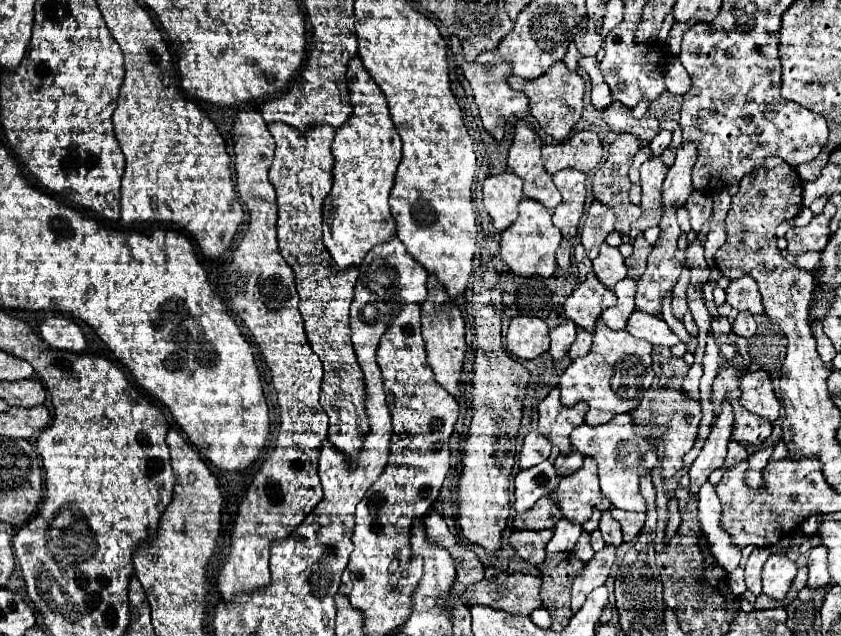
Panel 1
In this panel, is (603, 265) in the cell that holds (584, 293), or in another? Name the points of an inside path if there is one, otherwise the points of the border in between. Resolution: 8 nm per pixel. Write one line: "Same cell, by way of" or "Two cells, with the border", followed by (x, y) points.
Two cells, with the border (593, 270), (594, 273), (596, 273), (596, 275), (598, 276), (598, 279), (600, 279), (600, 281), (608, 289), (612, 290)

